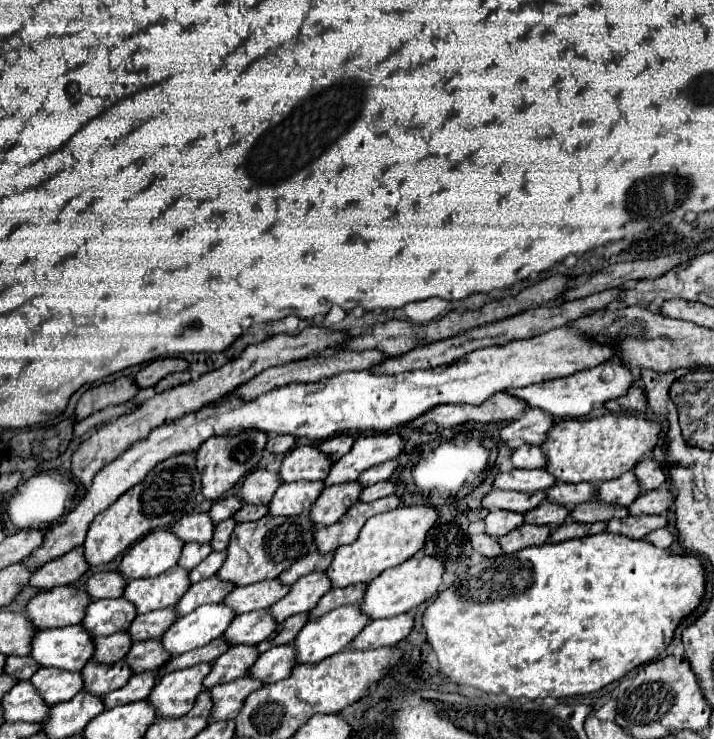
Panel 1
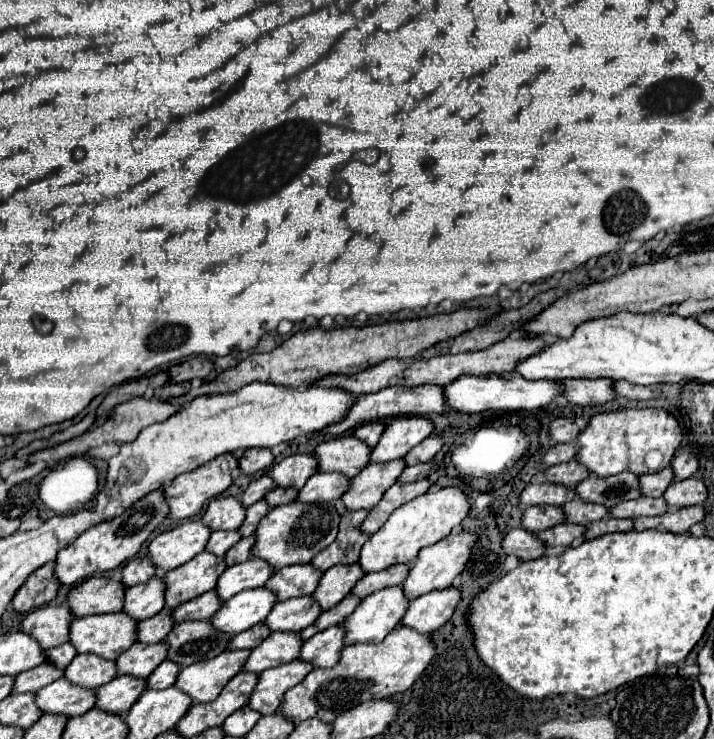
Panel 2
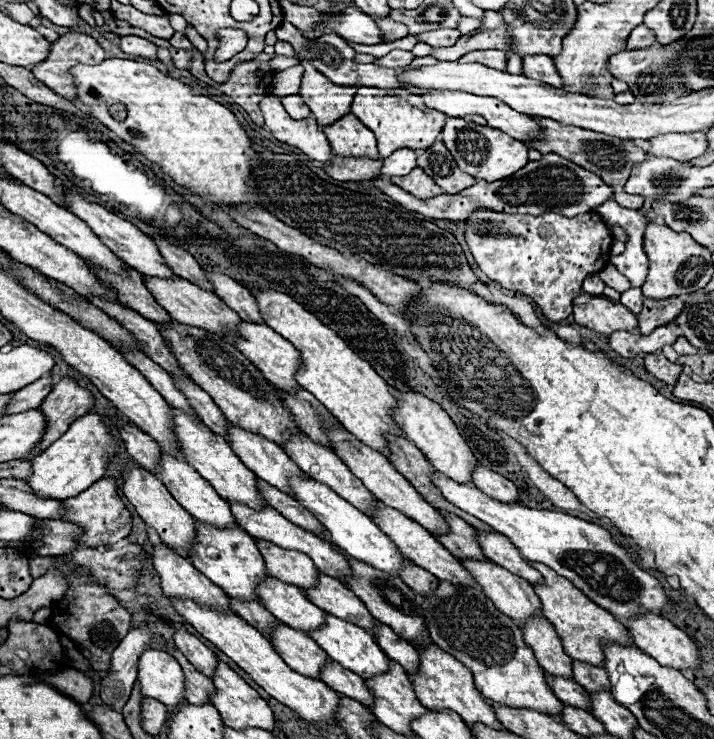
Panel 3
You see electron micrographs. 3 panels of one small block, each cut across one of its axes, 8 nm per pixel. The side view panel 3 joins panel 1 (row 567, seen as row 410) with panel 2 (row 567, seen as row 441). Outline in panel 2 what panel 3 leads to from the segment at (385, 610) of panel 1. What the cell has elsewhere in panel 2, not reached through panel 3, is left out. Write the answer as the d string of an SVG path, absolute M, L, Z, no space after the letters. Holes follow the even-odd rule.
M454 532L450 534L448 538L420 550L416 562L410 566L410 572L408 572L408 578L402 582L402 590L404 590L404 596L408 600L414 600L418 596L424 596L432 590L440 590L440 588L448 588L452 584L452 580L464 570L468 558L470 558L470 548L474 544L474 536L468 534L468 532Z

